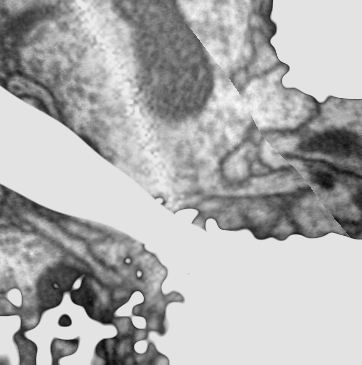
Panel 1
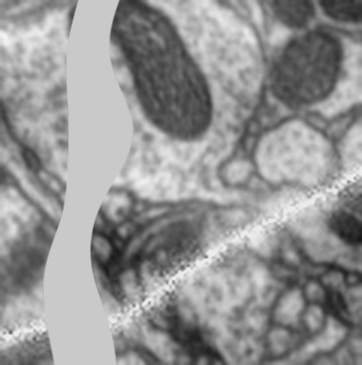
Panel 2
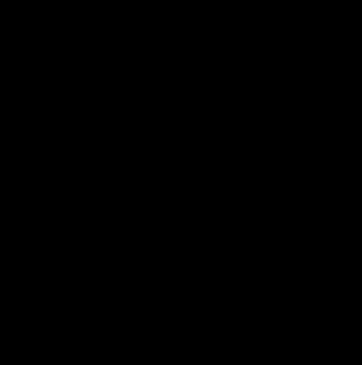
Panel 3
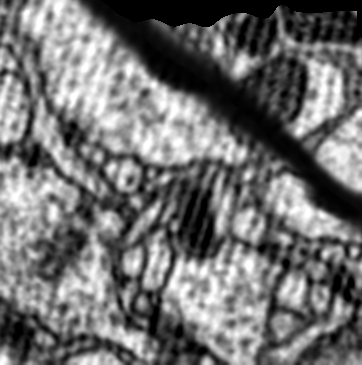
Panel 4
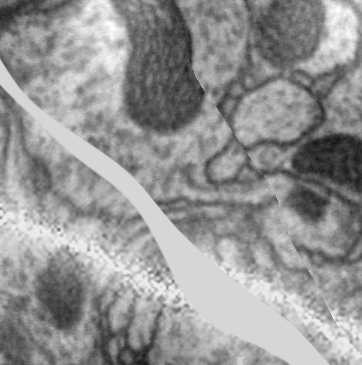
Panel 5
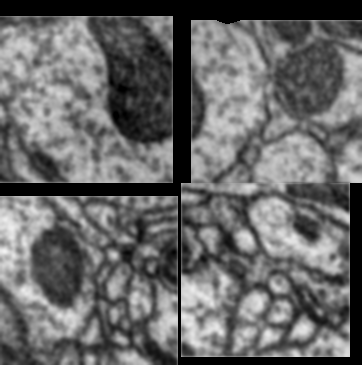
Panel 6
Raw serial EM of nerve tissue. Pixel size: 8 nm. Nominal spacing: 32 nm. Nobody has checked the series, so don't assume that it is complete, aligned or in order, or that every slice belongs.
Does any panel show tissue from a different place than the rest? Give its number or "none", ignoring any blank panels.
none

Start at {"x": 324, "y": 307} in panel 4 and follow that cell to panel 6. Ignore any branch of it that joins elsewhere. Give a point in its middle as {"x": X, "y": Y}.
{"x": 282, "y": 313}

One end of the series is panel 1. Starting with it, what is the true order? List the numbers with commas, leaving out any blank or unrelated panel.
1, 6, 5, 2, 4

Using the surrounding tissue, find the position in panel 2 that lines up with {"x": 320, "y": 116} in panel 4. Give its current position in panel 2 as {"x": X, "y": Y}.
{"x": 348, "y": 99}

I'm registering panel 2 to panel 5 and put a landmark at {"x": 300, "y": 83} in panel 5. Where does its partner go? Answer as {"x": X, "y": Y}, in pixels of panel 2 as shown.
{"x": 316, "y": 124}

